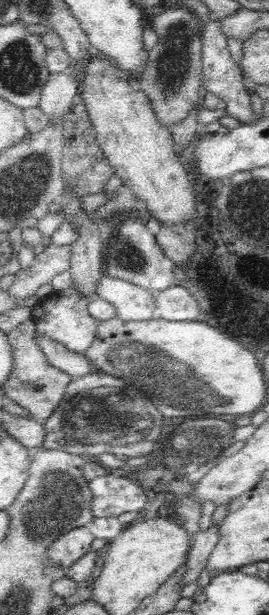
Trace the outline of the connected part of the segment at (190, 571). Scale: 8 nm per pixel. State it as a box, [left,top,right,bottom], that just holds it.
[179,522,219,590]

